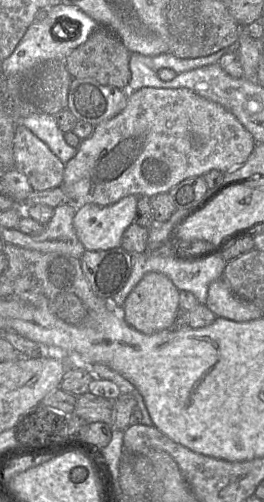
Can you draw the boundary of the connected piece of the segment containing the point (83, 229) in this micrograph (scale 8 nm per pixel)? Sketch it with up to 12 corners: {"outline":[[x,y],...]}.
{"outline":[[137,197],[76,206],[73,226],[86,250],[121,246]]}

